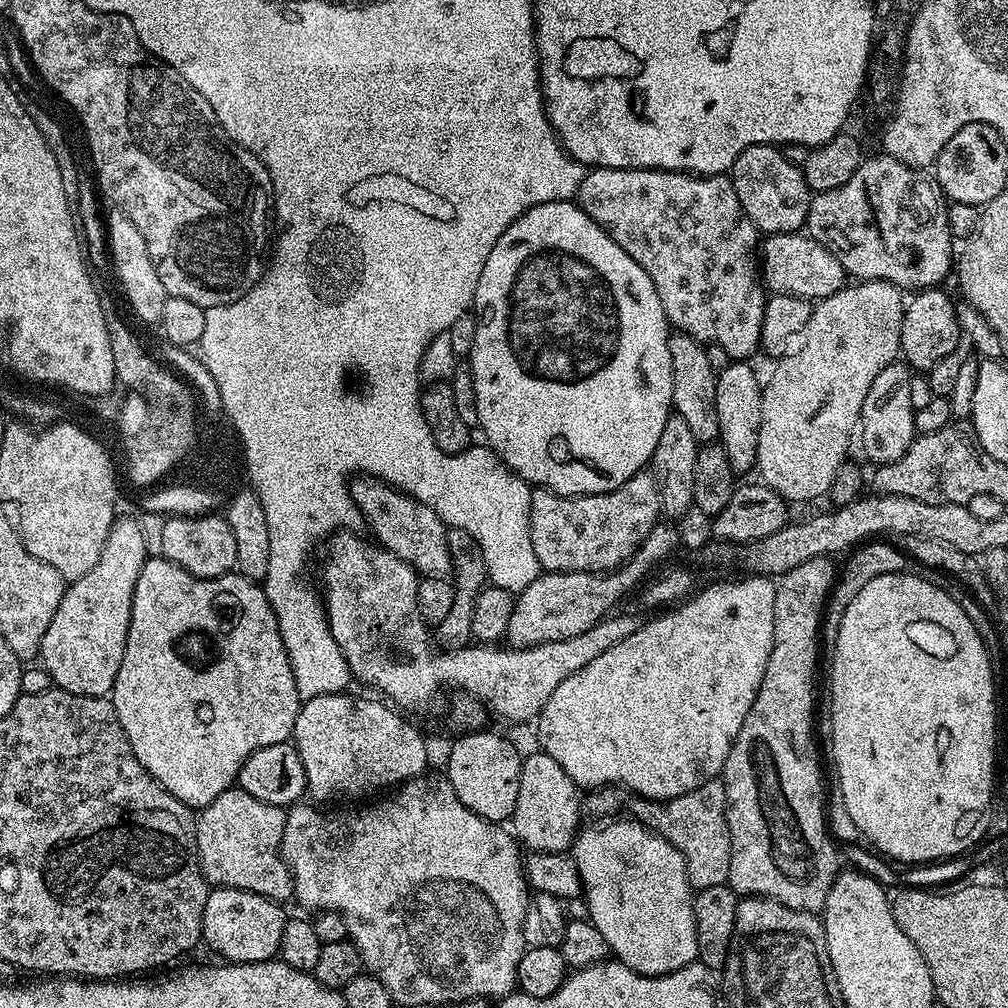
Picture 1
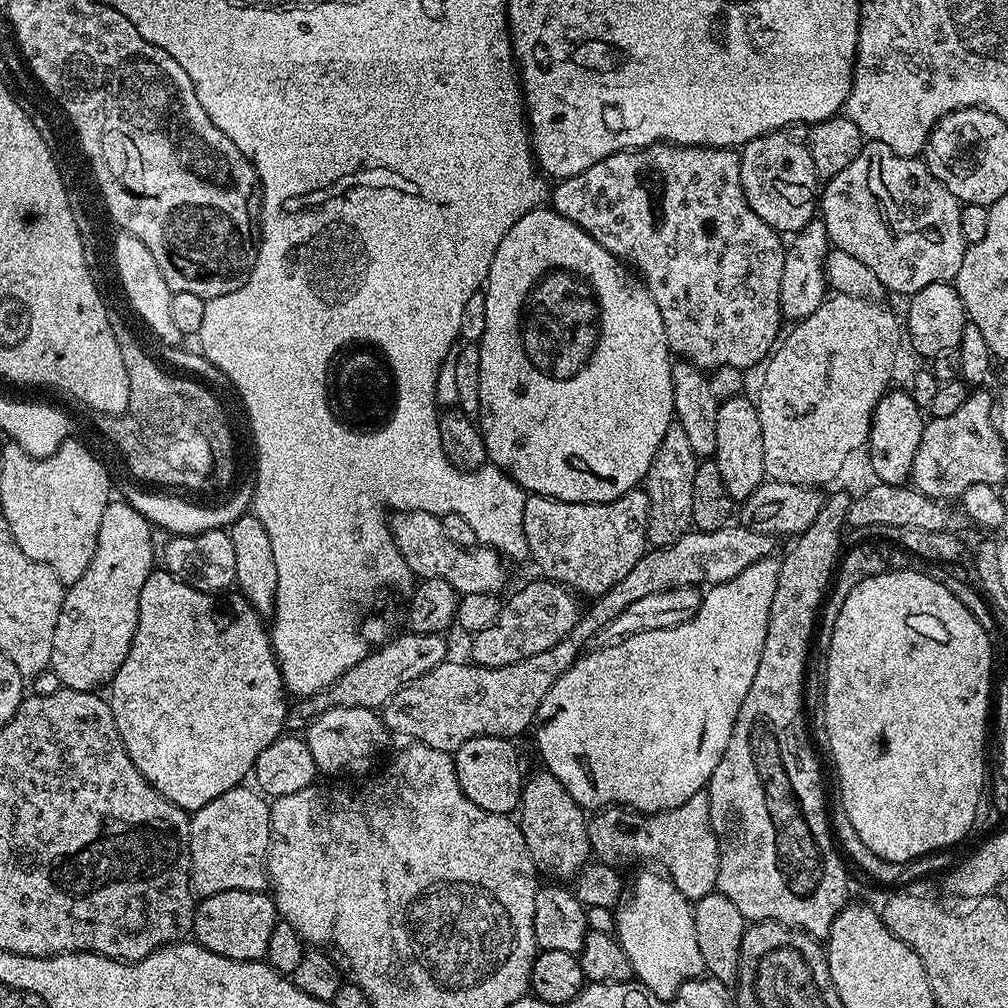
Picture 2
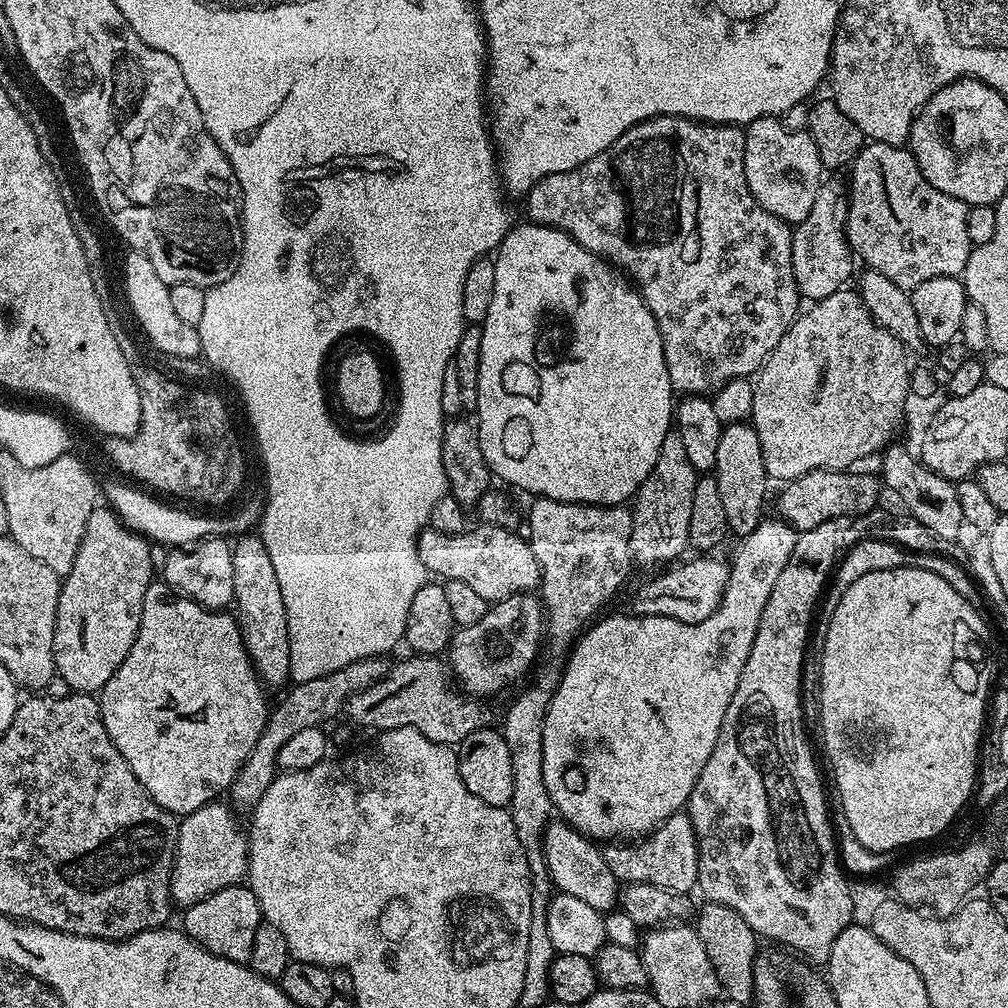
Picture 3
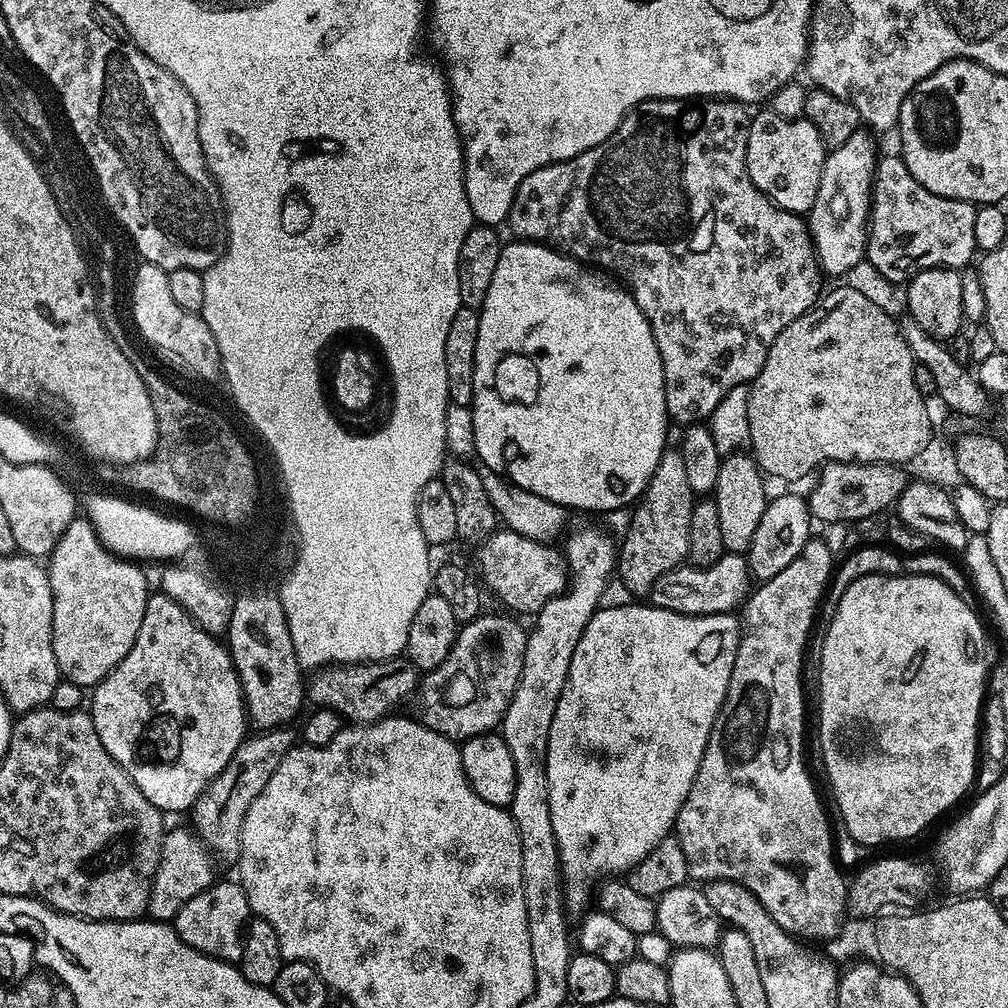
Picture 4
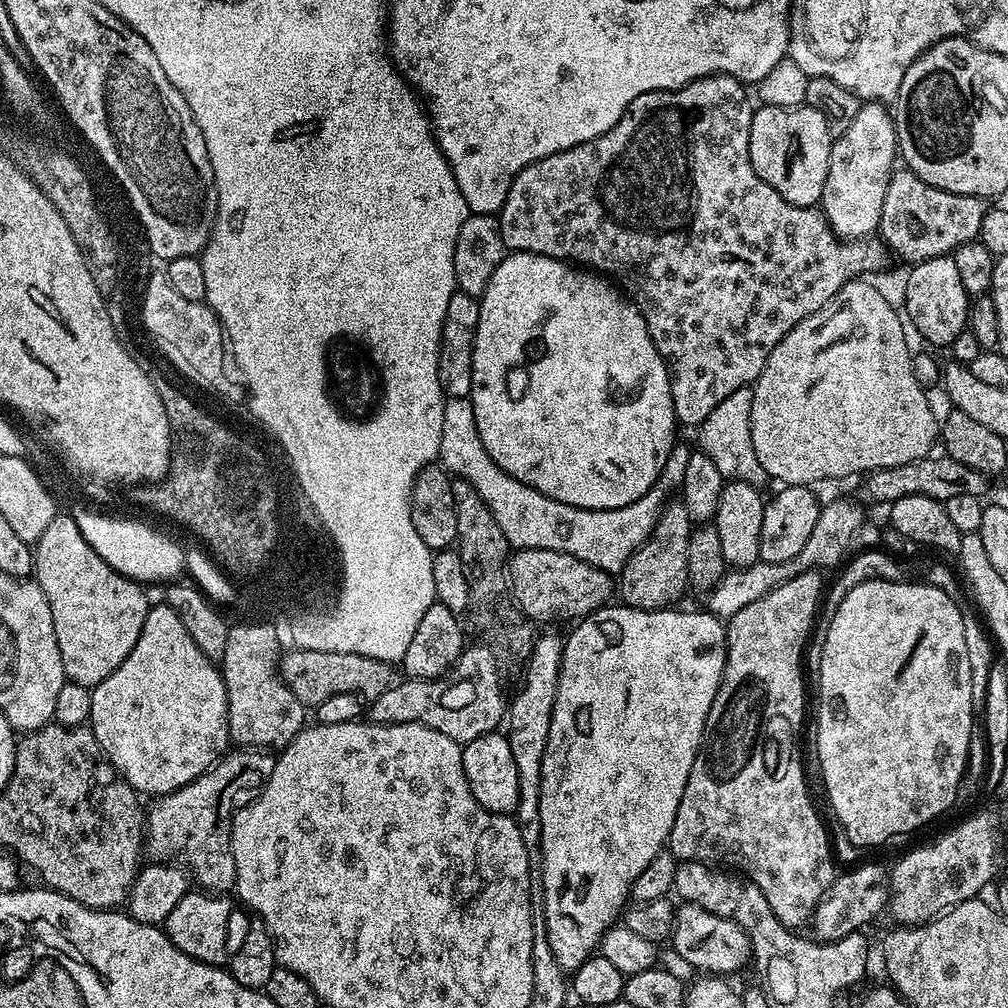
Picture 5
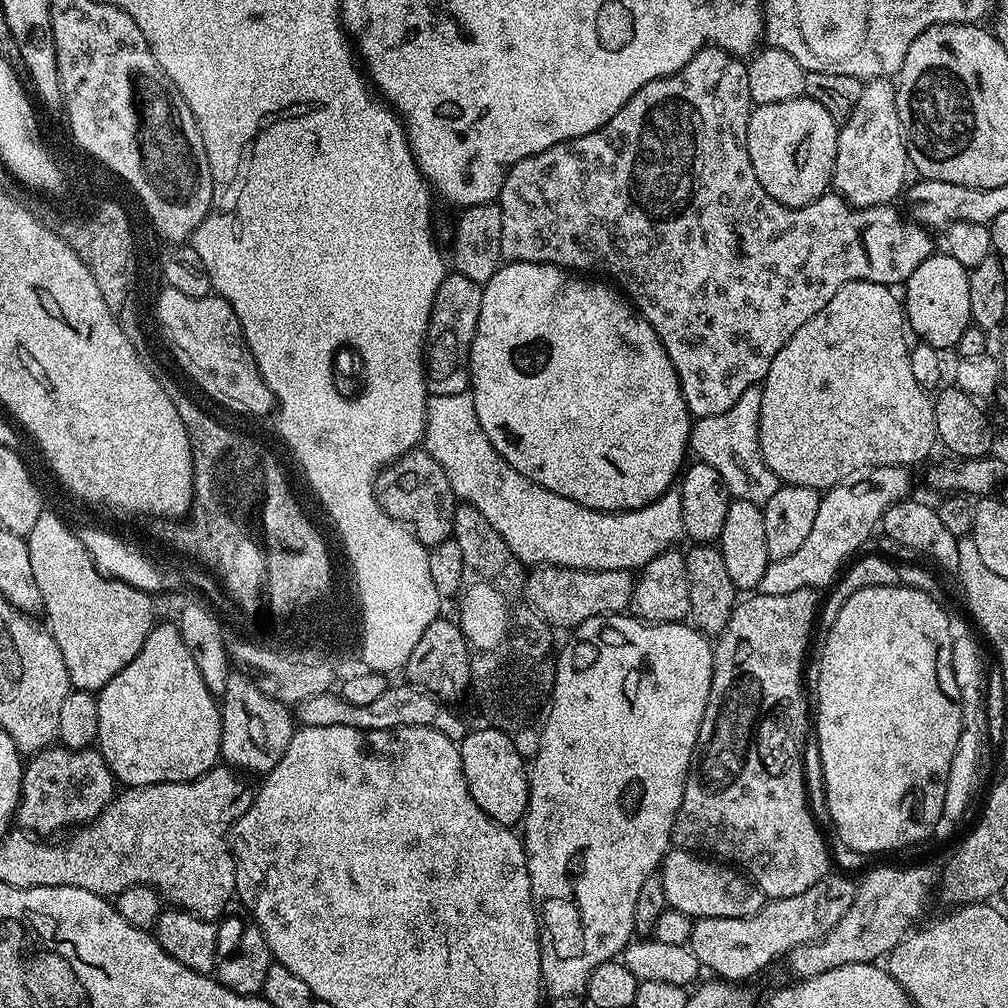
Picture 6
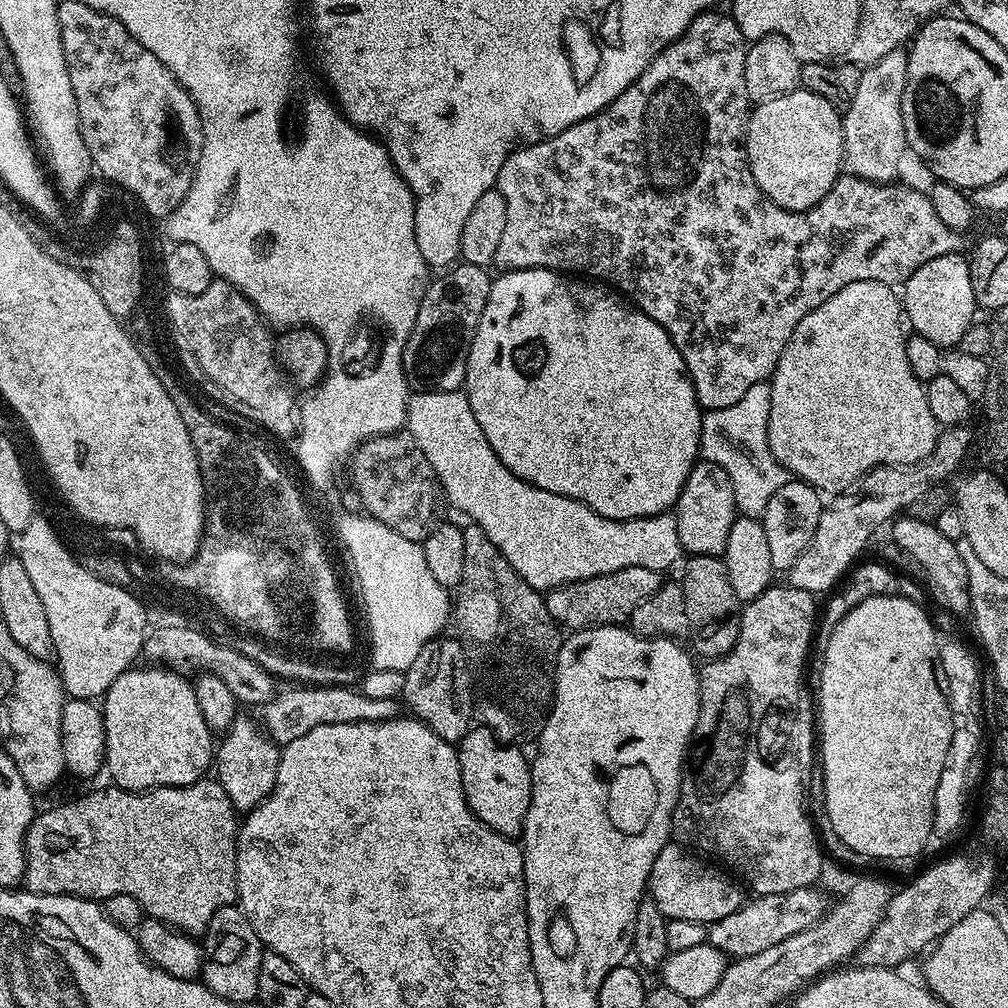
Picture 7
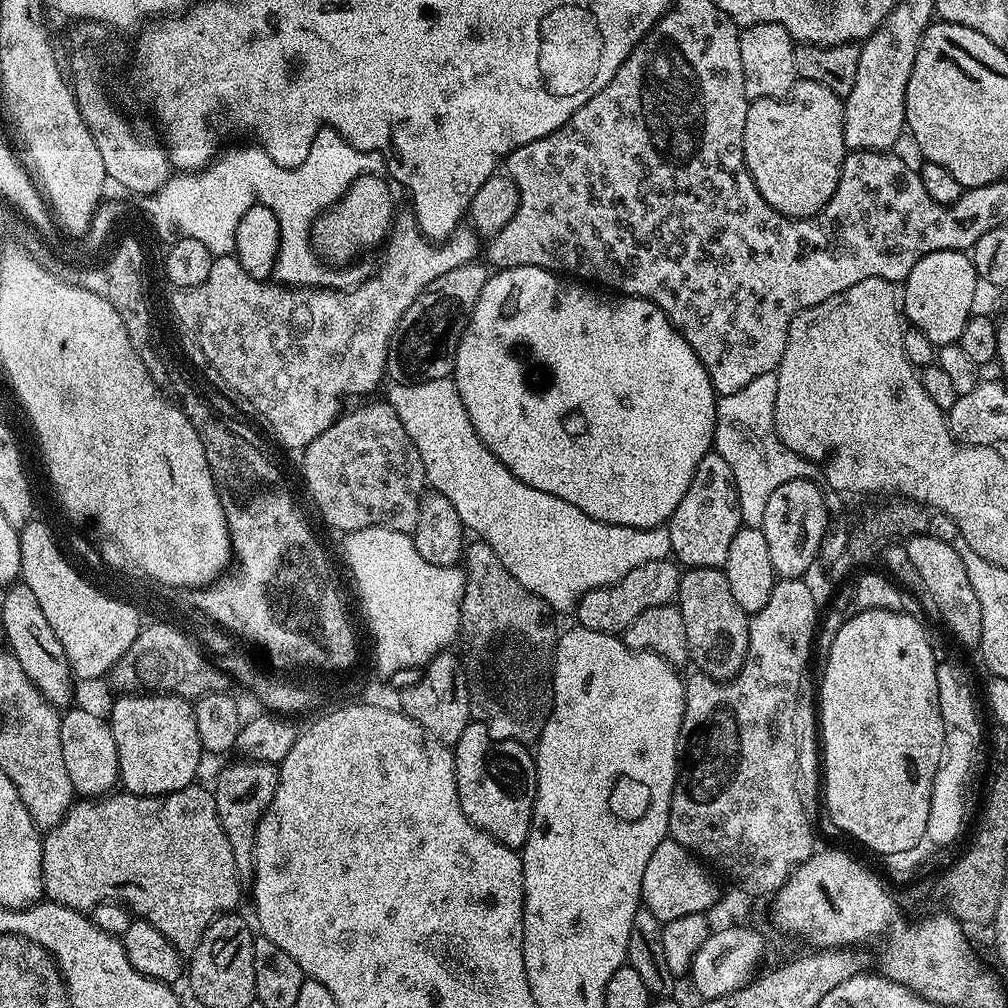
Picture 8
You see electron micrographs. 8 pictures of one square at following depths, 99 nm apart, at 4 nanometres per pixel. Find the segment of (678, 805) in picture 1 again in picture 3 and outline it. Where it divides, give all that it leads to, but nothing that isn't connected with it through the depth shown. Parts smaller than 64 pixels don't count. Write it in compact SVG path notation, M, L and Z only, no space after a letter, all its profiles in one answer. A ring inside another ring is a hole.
M687 811L675 812L665 824L639 842L612 842L603 849L603 853L606 866L610 866L610 874L614 874L621 885L649 884L681 894L691 893L696 888L698 842Z

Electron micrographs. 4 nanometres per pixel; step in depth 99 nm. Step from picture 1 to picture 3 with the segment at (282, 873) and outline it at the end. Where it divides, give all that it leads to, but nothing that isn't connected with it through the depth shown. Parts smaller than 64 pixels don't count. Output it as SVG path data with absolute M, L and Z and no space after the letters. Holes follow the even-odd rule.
M224 802L202 806L179 821L170 890L173 905L181 909L194 902L202 902L202 898L210 898L210 894L239 884L247 877L248 837L245 825L236 821L237 813L227 803L220 803Z

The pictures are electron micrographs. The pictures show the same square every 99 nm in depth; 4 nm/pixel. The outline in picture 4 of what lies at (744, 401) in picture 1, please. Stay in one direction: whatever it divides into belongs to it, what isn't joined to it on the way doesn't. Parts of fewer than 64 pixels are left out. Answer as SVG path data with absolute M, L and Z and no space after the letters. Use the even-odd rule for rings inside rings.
M733 454L721 459L714 499L718 506L725 553L747 553L750 542L754 542L754 530L758 530L758 522L762 522L762 514L770 499L770 492L764 489L764 480L765 473L760 471L760 465L751 455Z

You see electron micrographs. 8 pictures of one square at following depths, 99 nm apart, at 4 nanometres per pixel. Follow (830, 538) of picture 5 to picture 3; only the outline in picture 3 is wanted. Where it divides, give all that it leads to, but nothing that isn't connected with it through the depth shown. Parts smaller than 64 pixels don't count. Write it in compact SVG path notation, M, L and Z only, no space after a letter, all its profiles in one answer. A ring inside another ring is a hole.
M704 554L696 558L700 560L685 559L669 570L663 571L666 573L637 590L636 597L632 600L631 611L637 616L674 618L687 624L697 624L710 618L710 614L714 614L714 610L718 610L722 602L730 571L727 563L711 560L712 558L711 555Z

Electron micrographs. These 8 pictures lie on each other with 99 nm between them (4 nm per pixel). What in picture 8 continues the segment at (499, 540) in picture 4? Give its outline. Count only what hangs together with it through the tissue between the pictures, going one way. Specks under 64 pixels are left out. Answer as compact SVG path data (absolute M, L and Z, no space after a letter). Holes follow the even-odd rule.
M667 558L658 562L646 562L646 566L638 566L638 570L631 570L617 584L611 584L598 590L590 590L581 598L574 609L575 623L581 628L623 634L642 614L642 610L650 610L650 606L671 604L678 594L680 585L681 565L675 559Z

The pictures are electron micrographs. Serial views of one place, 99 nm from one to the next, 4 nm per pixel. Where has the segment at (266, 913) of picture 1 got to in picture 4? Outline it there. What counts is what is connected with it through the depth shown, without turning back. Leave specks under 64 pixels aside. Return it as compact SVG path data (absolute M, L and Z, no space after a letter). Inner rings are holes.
M235 879L222 880L202 890L202 894L190 898L190 902L186 902L182 910L178 910L174 927L178 938L182 938L186 946L194 946L194 950L227 964L239 965L244 949L246 925L250 920L250 909L242 885Z

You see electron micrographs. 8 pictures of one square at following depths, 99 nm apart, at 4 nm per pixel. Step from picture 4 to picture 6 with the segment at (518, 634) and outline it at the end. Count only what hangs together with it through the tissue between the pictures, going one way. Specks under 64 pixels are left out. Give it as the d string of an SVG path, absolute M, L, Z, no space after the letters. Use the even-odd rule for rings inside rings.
M407 682L401 684L393 683L375 700L369 702L366 706L350 706L350 702L346 702L335 691L329 690L322 694L314 694L314 698L306 698L301 704L295 705L294 716L303 727L310 726L354 726L358 730L390 730L391 728L409 728L410 726L426 726L438 730L442 734L446 734L446 738L457 742L464 739L468 735L469 725L464 725L464 720L455 712L455 707L449 706L445 701L438 700L431 696L428 692L423 692L416 685Z

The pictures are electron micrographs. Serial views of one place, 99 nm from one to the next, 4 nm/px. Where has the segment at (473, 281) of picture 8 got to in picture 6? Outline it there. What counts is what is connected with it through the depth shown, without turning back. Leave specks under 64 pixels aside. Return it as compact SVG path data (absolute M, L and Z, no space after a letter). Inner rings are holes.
M457 271L445 275L442 286L438 286L428 323L428 338L424 342L424 381L431 395L469 391L468 355L478 326L478 314L482 310L483 293L481 285Z

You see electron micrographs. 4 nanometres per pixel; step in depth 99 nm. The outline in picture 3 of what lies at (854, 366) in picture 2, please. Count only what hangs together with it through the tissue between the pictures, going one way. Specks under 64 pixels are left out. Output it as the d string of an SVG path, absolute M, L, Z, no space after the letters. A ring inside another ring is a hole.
M841 290L830 294L830 298L822 298L811 305L812 308L801 311L797 315L796 321L782 334L782 342L774 346L774 350L766 358L766 362L760 367L758 375L755 377L752 389L754 390L754 406L750 423L758 434L758 442L762 442L762 458L768 471L769 477L773 481L782 480L789 482L798 479L808 471L819 468L844 470L844 460L853 463L858 458L875 456L883 453L889 444L893 443L896 431L900 428L900 419L904 416L904 403L910 400L908 391L908 378L910 375L910 363L904 355L906 349L903 344L890 335L882 326L874 322L874 318L866 310L866 306L861 302L859 295L855 291Z

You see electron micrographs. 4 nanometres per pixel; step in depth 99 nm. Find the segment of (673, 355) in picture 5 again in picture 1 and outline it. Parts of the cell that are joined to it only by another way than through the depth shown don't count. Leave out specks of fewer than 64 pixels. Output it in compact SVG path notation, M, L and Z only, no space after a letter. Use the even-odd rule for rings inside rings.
M593 168L585 171L584 181L576 191L574 200L583 212L594 218L594 222L598 222L598 226L602 226L602 230L610 234L610 238L614 238L614 242L618 242L618 246L626 250L626 254L630 254L630 258L634 258L634 262L643 266L646 274L650 274L650 282L654 282L654 290L662 302L662 310L673 329L687 332L695 340L722 346L722 350L726 350L726 354L736 362L747 361L748 355L760 348L766 299L766 289L758 267L758 245L761 243L762 236L752 225L752 221L745 216L738 202L738 194L734 194L734 186L727 175L694 176L691 172L667 172L661 168Z

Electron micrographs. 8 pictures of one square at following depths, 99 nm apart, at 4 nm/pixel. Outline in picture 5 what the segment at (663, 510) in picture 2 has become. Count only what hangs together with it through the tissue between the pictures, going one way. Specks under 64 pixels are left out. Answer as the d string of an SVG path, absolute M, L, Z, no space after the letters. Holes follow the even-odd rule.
M682 502L665 504L660 518L649 539L626 562L618 573L618 596L630 608L658 610L673 607L676 599L690 588L688 579L687 552L694 522L688 508Z

